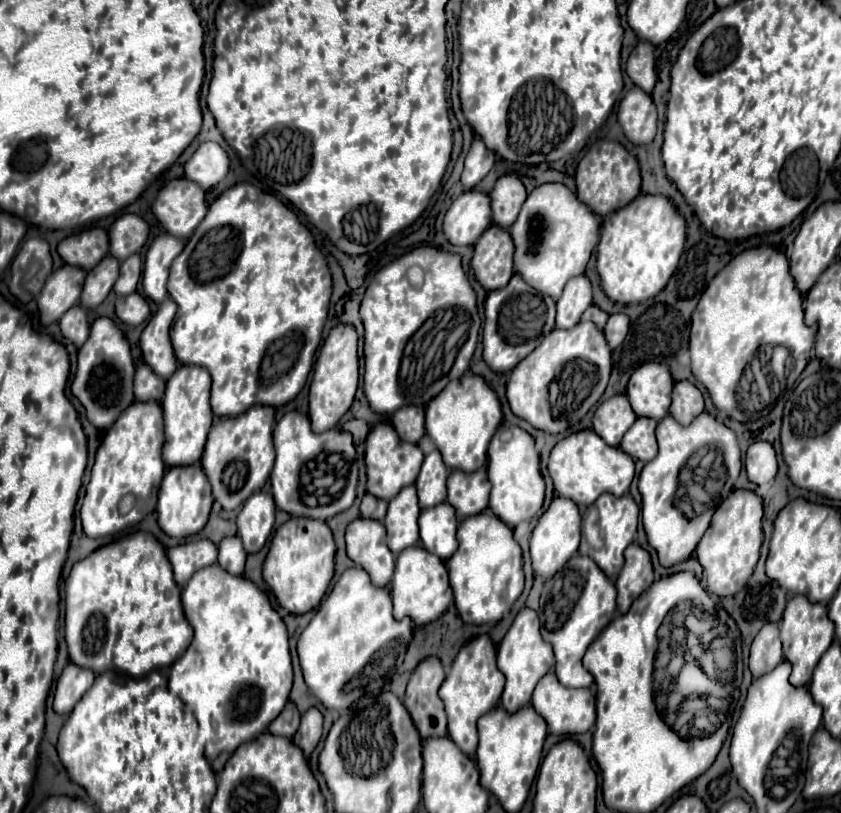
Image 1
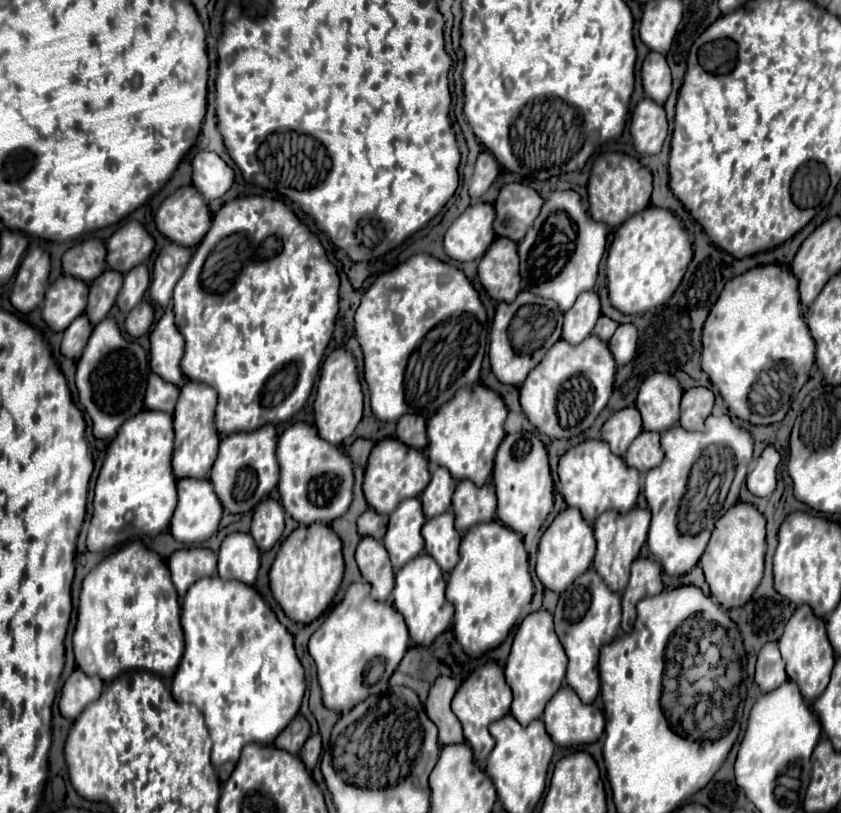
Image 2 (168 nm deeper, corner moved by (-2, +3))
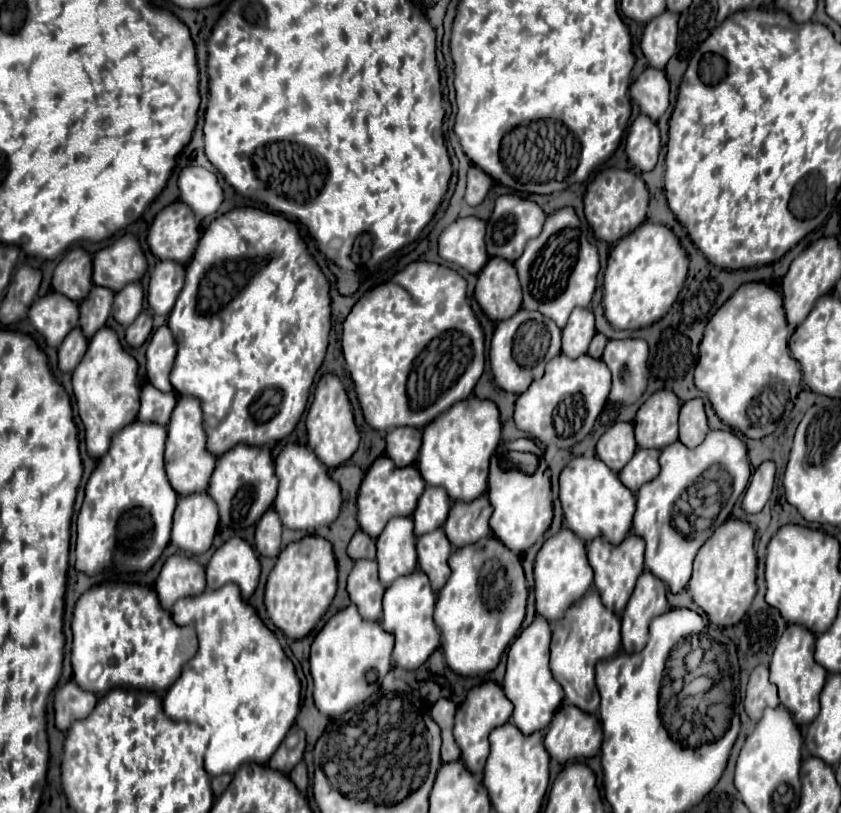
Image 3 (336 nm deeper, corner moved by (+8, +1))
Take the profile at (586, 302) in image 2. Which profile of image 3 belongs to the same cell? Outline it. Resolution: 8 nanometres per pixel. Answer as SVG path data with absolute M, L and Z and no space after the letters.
M573 310L569 326L563 330L563 354L569 358L579 358L587 354L595 330L595 316L591 310Z

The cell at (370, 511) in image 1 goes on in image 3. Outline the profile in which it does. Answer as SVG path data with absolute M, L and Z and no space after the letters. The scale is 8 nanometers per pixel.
M355 532L347 546L347 554L351 560L373 560L375 558L375 540L365 532Z

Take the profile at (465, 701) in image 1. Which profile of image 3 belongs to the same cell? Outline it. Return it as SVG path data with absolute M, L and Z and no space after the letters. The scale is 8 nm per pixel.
M485 682L481 686L475 686L469 694L467 700L461 704L457 710L455 718L455 738L461 748L461 760L473 774L481 774L485 768L485 760L489 754L489 732L497 726L503 726L509 722L513 714L513 704L507 700L503 688L493 682Z

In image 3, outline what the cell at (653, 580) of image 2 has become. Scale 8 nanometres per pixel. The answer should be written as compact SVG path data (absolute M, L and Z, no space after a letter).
M645 570L637 580L633 598L629 600L625 614L621 616L623 650L627 654L641 652L649 640L651 620L671 610L665 594L665 584L659 578L655 578L649 570Z

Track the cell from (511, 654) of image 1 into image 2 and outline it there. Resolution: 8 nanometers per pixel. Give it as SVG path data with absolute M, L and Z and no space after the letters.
M541 608L533 614L527 614L513 636L511 654L505 664L505 678L513 690L511 716L515 716L519 724L529 724L531 720L537 720L543 714L547 700L563 684L565 668L567 668L567 656L563 646L559 644L559 638L555 636L551 612Z

